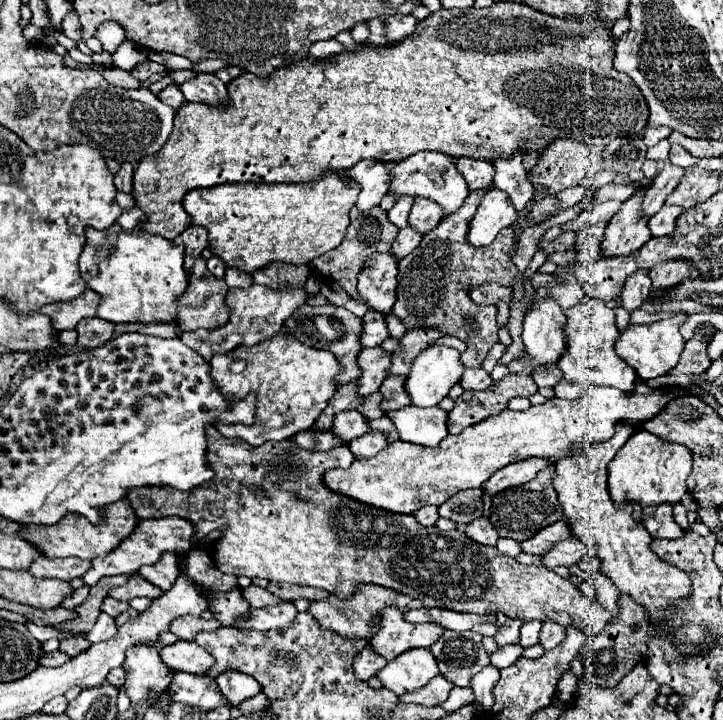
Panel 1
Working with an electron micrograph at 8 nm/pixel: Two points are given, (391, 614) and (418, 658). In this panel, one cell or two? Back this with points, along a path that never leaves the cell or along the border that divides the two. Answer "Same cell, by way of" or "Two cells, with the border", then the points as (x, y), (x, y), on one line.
Two cells, with the border (387, 661), (392, 661), (392, 659), (395, 659), (398, 655), (400, 655), (400, 653), (403, 653), (404, 651), (409, 651), (410, 649), (430, 648)

